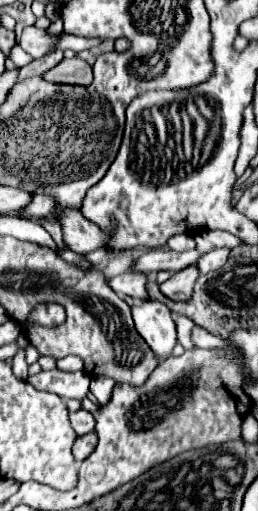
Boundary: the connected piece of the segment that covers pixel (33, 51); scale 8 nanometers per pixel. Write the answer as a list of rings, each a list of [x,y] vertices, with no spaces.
[[[36,26],[24,28],[20,36],[20,46],[34,58],[44,58],[56,44],[60,36],[58,34],[48,34],[46,30],[40,30]]]

